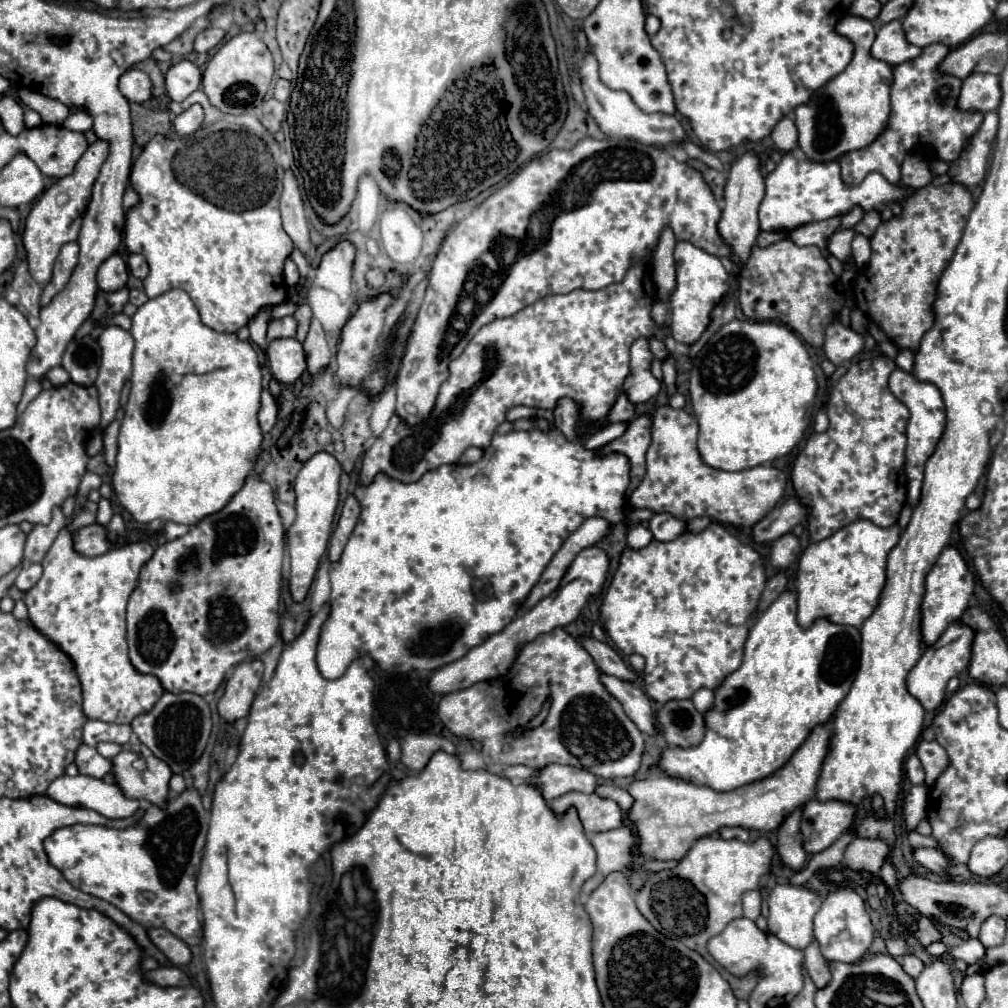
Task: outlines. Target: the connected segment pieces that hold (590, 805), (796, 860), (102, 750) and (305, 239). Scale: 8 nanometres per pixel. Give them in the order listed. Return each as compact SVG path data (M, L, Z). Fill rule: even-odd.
M566 793L550 803L550 809L556 815L564 815L568 807L576 807L580 821L584 825L584 833L600 833L610 831L622 825L622 811L614 801L600 799L598 795L586 793Z
M800 809L794 811L790 817L786 817L786 821L780 825L780 839L778 839L778 853L784 865L792 867L792 869L802 869L804 859L806 859L806 851L802 849L802 835L798 829L798 821L800 821Z
M98 743L98 753L102 755L102 757L106 757L106 759L114 759L120 751L122 751L122 747L118 745L118 743Z
M290 169L284 173L284 193L280 199L280 211L282 211L282 225L284 231L292 237L294 245L308 255L310 251L310 235L308 235L308 221L303 201L302 188Z

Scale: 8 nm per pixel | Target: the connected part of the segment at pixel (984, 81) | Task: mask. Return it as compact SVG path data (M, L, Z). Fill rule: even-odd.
M972 73L962 81L962 89L956 101L960 111L986 113L996 111L1000 105L1000 79L990 73Z

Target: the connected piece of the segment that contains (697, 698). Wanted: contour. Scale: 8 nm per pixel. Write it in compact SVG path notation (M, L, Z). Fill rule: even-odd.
M698 689L698 691L694 693L692 701L694 701L694 707L696 707L700 713L704 713L706 709L710 709L710 705L712 705L712 701L714 701L714 693L712 693L710 689Z

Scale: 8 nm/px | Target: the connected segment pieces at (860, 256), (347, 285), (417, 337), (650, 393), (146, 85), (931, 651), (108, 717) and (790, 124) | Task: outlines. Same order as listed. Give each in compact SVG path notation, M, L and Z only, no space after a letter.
M856 233L854 235L854 241L852 241L852 255L854 255L854 261L858 267L864 267L866 261L870 259L870 243L868 243L868 237Z
M340 241L328 253L324 253L316 267L314 285L334 291L338 297L352 295L352 265L356 259L356 247L350 241Z
M586 137L572 149L552 149L546 155L532 159L514 179L448 231L432 263L428 289L396 379L398 417L402 417L406 425L418 425L430 417L440 385L450 375L450 361L462 355L482 325L500 317L510 317L546 295L570 293L574 289L596 291L622 281L638 259L644 261L654 253L664 227L674 231L676 241L690 241L712 255L728 257L730 251L716 229L718 219L720 207L702 173L676 161L666 149L644 145L634 139L600 141Z
M636 339L630 349L632 373L624 381L624 391L632 403L644 403L660 391L660 381L650 373L652 353L648 349L648 339Z
M128 69L122 77L120 77L120 91L122 95L130 101L130 103L144 103L150 99L150 89L152 83L148 79L148 75L144 71L138 69Z
M960 621L952 623L942 635L940 639L934 643L934 647L926 647L920 661L912 667L912 671L908 673L906 677L906 685L908 685L908 693L912 697L916 697L922 707L926 711L934 711L942 705L944 701L944 691L946 691L946 683L956 677L958 673L962 673L966 667L968 667L968 661L970 661L970 645L972 645L972 639L974 639L974 631L966 625L962 625Z
M84 499L80 501L80 509L74 515L72 523L66 525L52 547L48 549L42 567L44 573L40 581L26 591L24 601L30 613L32 625L50 641L54 641L76 665L78 679L82 683L82 695L84 695L84 715L88 719L100 719L110 723L132 723L134 717L150 713L150 709L156 705L158 697L162 697L164 689L158 681L158 677L150 677L140 673L128 659L128 645L126 645L126 603L130 593L138 585L138 575L144 563L154 555L154 547L148 541L124 545L120 549L112 549L100 557L84 557L74 549L74 533L80 531L86 525L96 523L96 509L98 505Z
M790 115L782 117L782 119L776 123L776 127L772 129L772 141L774 141L774 145L776 145L780 151L784 151L784 153L792 151L792 149L798 145L798 131L796 131L794 119L792 119Z

